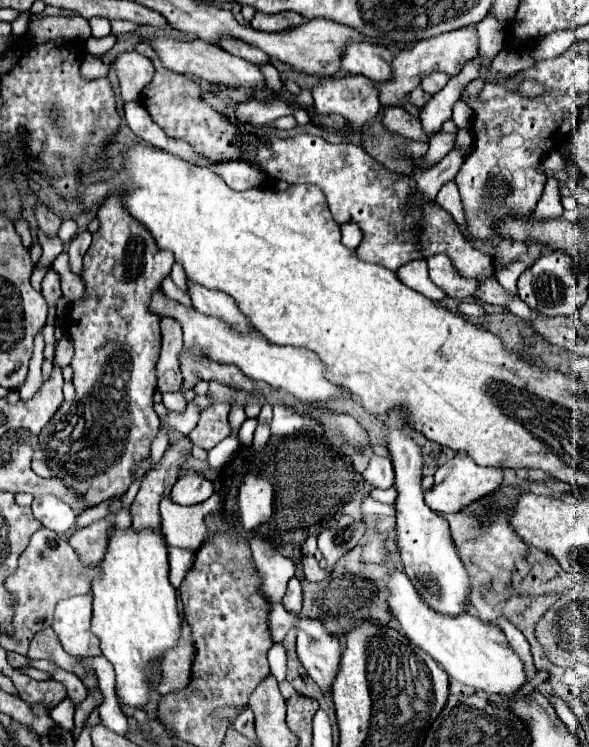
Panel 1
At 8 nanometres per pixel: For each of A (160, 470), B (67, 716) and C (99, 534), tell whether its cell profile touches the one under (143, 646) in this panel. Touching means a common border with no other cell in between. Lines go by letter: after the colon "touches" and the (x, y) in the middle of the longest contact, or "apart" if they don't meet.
A: touches (144, 530)
B: apart
C: touches (107, 544)

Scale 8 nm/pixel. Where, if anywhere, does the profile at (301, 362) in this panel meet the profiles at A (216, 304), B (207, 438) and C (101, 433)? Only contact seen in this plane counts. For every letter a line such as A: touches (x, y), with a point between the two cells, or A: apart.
A: touches (222, 320)
B: apart
C: touches (149, 302)

